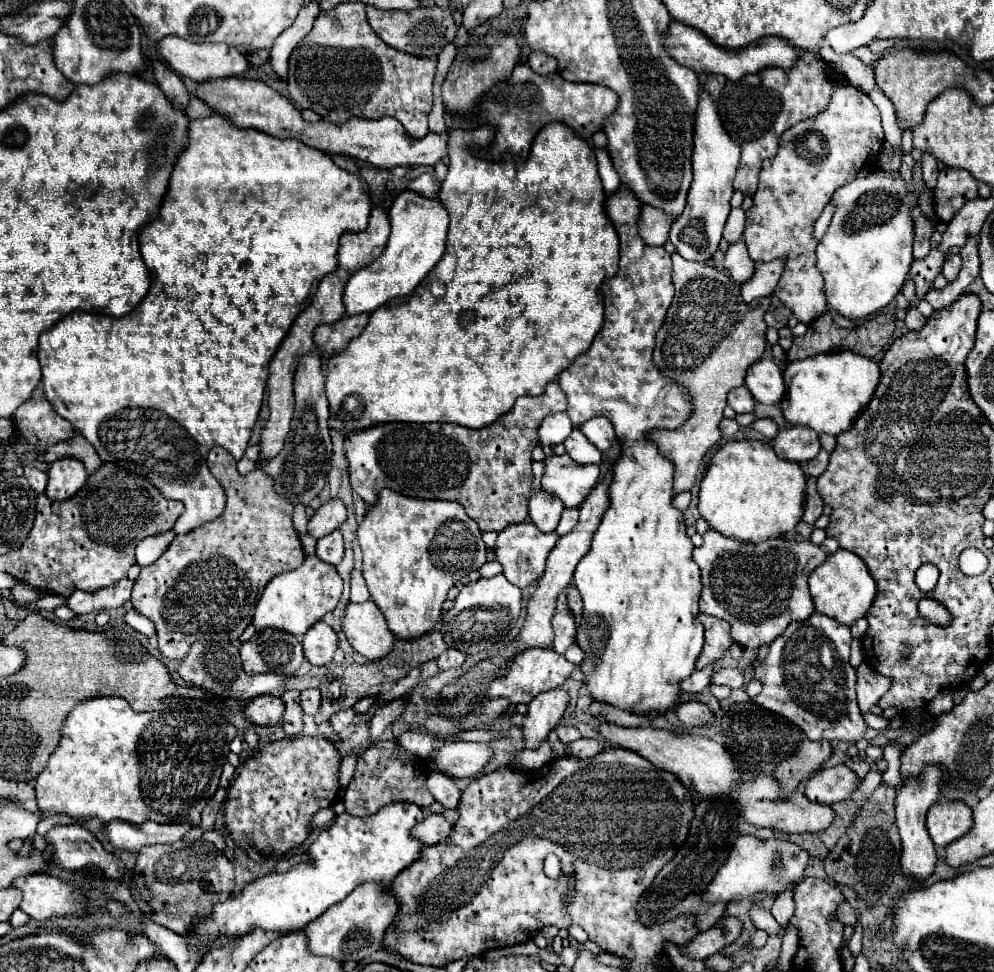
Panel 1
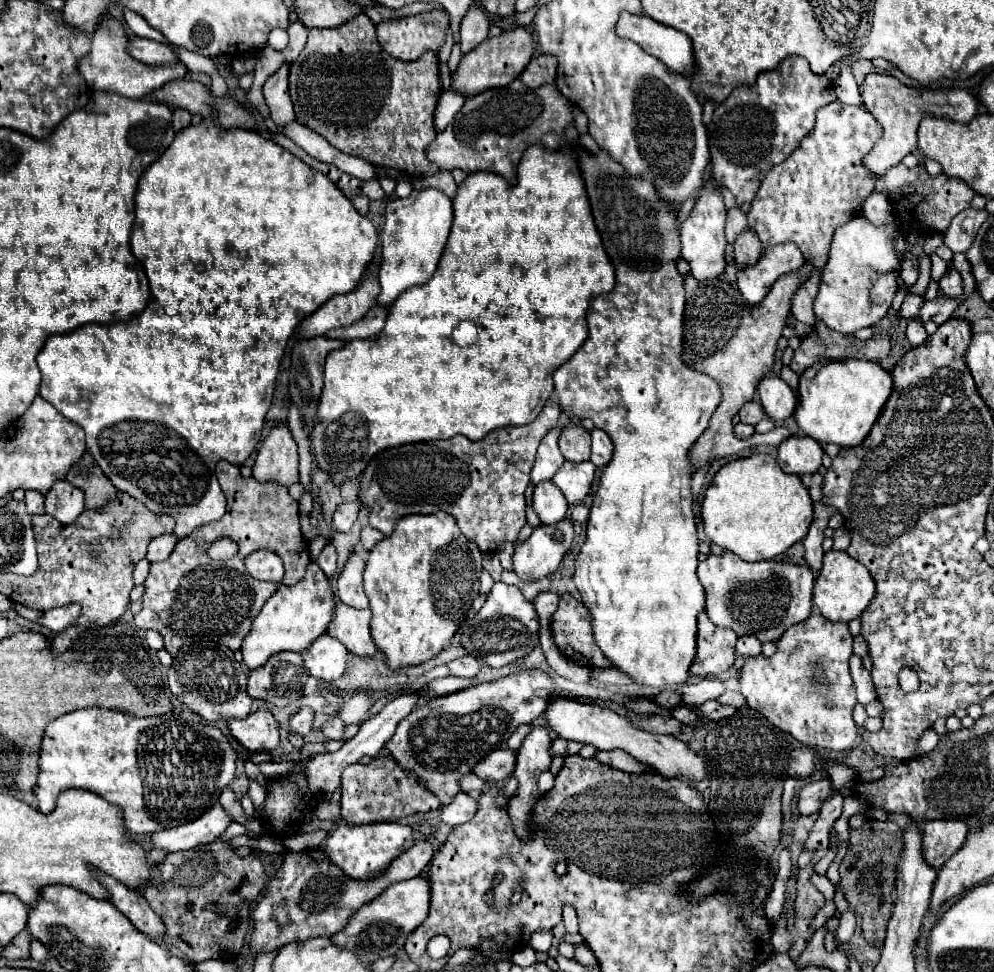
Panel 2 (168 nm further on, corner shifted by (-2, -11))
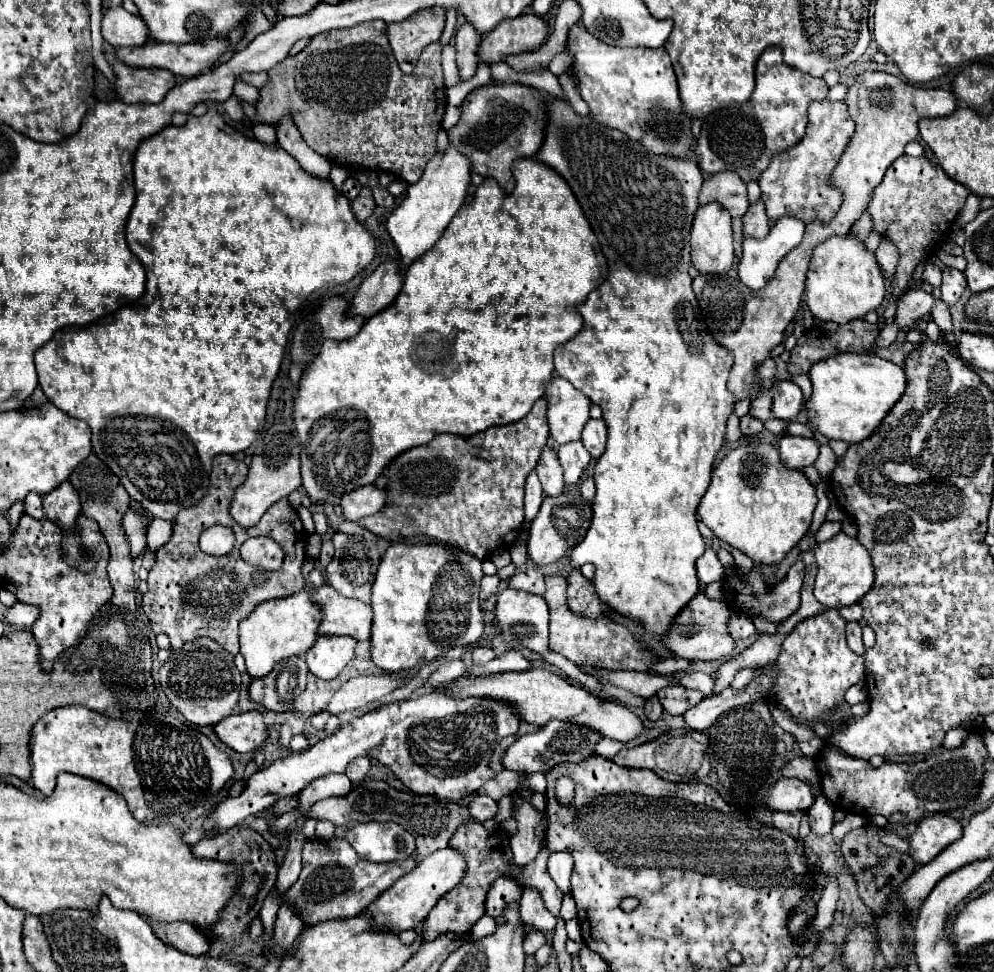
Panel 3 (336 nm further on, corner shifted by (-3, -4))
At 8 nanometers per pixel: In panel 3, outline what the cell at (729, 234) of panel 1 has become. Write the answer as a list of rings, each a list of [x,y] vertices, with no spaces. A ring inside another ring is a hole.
[[[720,171],[704,181],[700,205],[706,205],[706,201],[718,201],[732,217],[742,217],[750,205],[746,183],[734,171]]]

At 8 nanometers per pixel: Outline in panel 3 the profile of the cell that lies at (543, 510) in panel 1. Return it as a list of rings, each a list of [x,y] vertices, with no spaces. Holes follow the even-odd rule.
[[[546,445],[540,453],[540,459],[538,459],[538,465],[536,465],[536,473],[540,477],[540,483],[542,483],[542,489],[546,495],[550,497],[556,497],[564,491],[564,479],[562,479],[562,467],[560,467],[560,461],[558,461],[558,455],[556,455],[556,449]]]

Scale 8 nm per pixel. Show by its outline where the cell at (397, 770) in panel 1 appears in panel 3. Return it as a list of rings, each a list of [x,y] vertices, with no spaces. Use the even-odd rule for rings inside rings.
[[[358,757],[358,759],[350,761],[350,765],[346,767],[346,775],[348,775],[348,779],[350,779],[352,783],[360,783],[360,781],[366,777],[368,769],[370,769],[370,759]]]

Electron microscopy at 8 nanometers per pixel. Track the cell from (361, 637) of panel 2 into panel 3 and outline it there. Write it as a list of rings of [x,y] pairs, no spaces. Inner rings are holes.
[[[328,583],[322,587],[310,587],[310,601],[322,611],[318,635],[350,635],[358,641],[366,641],[370,637],[370,605],[342,597]]]

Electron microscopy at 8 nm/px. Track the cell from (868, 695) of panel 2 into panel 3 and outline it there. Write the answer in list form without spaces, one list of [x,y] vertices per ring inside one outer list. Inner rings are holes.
[[[848,623],[846,625],[846,641],[848,641],[848,647],[858,653],[858,655],[864,655],[864,645],[862,645],[862,627],[860,623]]]

